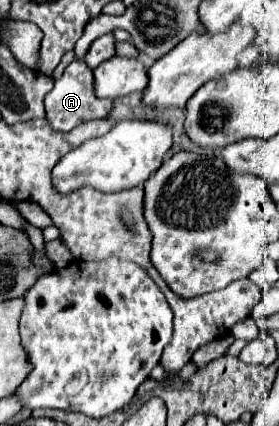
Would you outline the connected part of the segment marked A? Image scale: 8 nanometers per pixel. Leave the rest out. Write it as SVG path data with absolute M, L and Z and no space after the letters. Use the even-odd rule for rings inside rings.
M74 60L69 64L62 76L54 82L50 94L46 94L46 120L54 130L60 132L70 132L72 128L88 120L102 120L112 112L112 108L114 104L110 98L94 98L94 76L84 60Z

